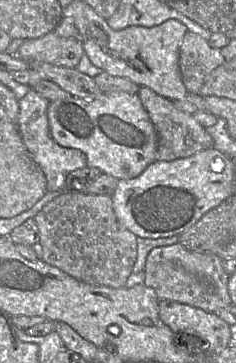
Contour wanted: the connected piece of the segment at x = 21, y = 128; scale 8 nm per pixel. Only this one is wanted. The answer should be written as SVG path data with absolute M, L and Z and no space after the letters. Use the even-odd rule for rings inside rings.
M31 89L19 101L19 115L16 125L25 146L46 177L47 190L52 192L61 190L65 185L67 175L76 169L85 168L87 161L83 152L62 147L51 137L47 117L49 103L47 99Z

